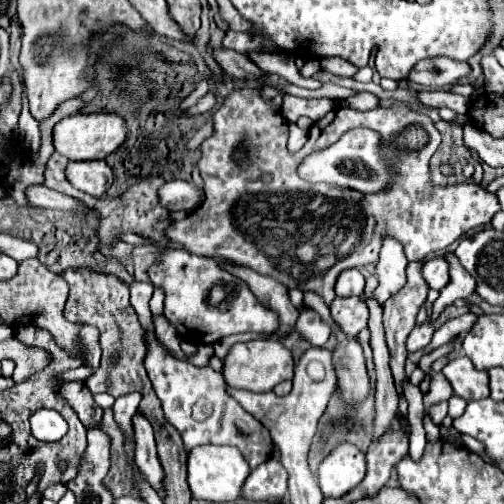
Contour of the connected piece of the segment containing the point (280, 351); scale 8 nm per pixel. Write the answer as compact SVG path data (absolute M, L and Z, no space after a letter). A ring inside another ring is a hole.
M272 338L236 344L232 346L230 354L224 360L224 378L232 388L242 388L250 392L270 392L276 384L292 380L292 376L294 376L292 350Z

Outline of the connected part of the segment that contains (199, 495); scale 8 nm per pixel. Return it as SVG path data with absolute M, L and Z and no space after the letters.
M198 446L188 456L188 484L192 496L196 500L210 500L210 502L230 502L236 500L242 492L242 484L250 474L250 466L246 464L244 456L234 446Z

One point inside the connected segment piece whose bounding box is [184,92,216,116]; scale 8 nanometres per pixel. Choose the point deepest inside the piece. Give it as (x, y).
(205, 104)

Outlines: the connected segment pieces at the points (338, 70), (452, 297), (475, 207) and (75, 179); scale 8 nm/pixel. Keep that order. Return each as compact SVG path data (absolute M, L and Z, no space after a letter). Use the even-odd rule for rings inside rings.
M322 58L320 60L320 64L322 64L322 68L326 68L326 70L332 70L334 74L340 74L340 76L348 76L348 78L352 78L354 74L356 74L356 70L358 68L354 68L354 66L350 66L350 62L346 62L344 58Z
M448 252L444 258L450 264L450 282L440 290L440 296L438 296L438 300L433 304L433 314L429 317L431 324L439 317L442 308L454 304L456 300L468 298L470 294L474 294L474 288L476 288L474 278L462 268L462 264L454 256L454 252Z
M258 88L234 90L212 115L214 132L202 142L202 158L198 162L206 200L200 204L200 210L196 208L184 220L172 222L164 230L168 240L180 244L188 252L248 266L258 274L276 278L288 288L296 286L302 292L312 290L330 304L336 298L334 282L342 270L378 262L384 234L402 242L408 260L414 262L430 252L448 248L468 230L488 224L500 210L496 194L486 192L474 182L440 186L430 180L428 164L442 136L432 118L422 112L407 107L379 106L368 112L358 112L348 106L333 108L312 125L302 150L290 154L286 118L280 108L258 92ZM410 124L422 124L430 134L430 144L424 152L402 154L396 160L398 178L390 192L368 196L352 192L352 196L330 200L320 192L306 192L306 182L296 174L304 154L332 145L348 130L370 126L380 132L380 136L394 136ZM238 142L250 146L250 160L240 166L234 164L232 158Z
M104 160L70 162L66 174L68 174L68 182L74 188L78 188L90 196L96 196L96 198L104 196L114 180L112 168Z

